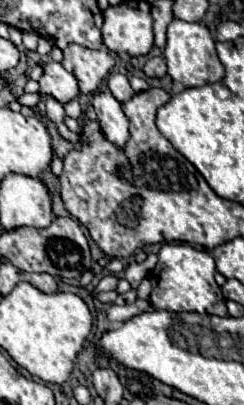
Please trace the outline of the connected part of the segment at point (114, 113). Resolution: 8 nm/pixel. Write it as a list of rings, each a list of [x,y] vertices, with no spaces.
[[[98,92],[94,94],[94,100],[92,100],[92,106],[98,114],[98,122],[100,122],[100,128],[106,136],[106,140],[110,144],[114,144],[116,148],[124,148],[124,144],[128,142],[128,118],[126,114],[122,112],[122,106],[120,102],[110,94],[110,92]]]

